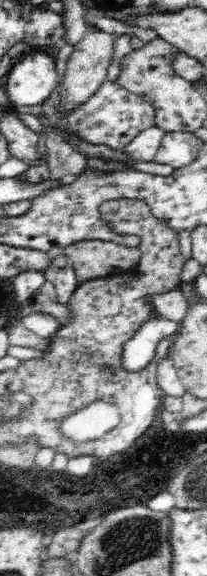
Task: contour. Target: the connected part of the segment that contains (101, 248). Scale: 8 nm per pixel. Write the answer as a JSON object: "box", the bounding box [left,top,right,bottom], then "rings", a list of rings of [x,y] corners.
{"box":[62,241,141,283],"rings":[[[79,241],[62,249],[62,253],[68,257],[80,283],[105,278],[112,269],[129,271],[141,261],[137,246],[127,247],[111,241]]]}

